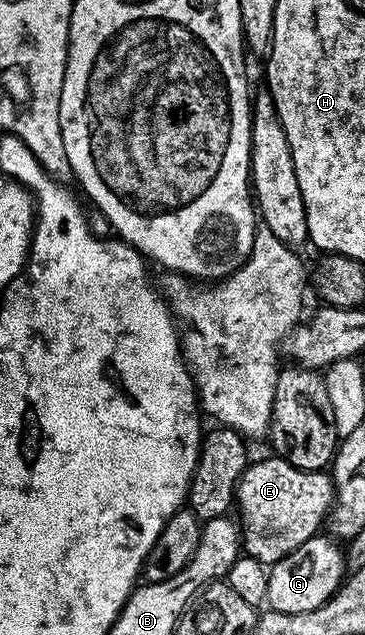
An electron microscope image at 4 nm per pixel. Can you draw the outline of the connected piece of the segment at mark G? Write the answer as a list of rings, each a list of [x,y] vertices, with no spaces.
[[[321,538],[307,540],[299,545],[299,549],[295,549],[295,553],[268,568],[267,603],[272,610],[279,613],[307,613],[319,609],[332,595],[337,594],[347,575],[345,556],[332,538]]]

